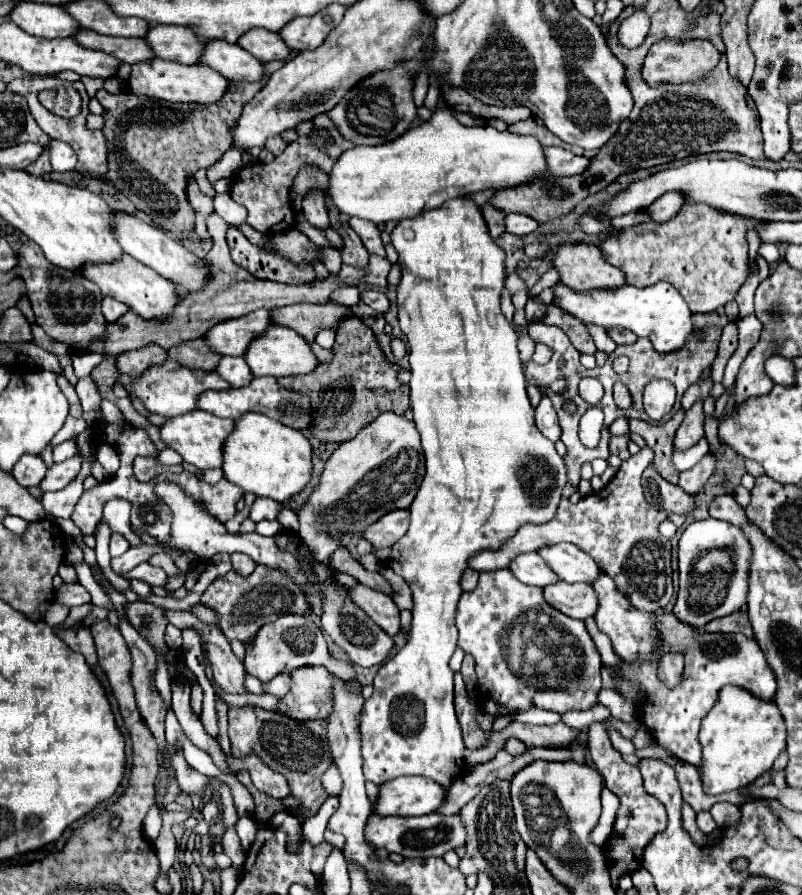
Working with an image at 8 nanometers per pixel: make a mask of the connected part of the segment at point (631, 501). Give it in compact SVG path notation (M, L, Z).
M644 447L638 455L632 455L622 463L614 479L600 491L582 497L578 503L570 503L568 499L560 501L556 517L546 523L524 523L514 537L510 537L496 551L480 551L470 561L468 567L476 571L496 571L504 569L512 557L528 551L536 551L542 545L554 543L574 543L584 553L594 557L598 567L608 573L618 591L630 599L632 605L640 611L658 611L668 605L672 599L672 567L670 567L670 551L672 545L658 533L658 523L666 519L664 513L652 509L644 499L644 491L640 485L642 471L650 465L654 453Z

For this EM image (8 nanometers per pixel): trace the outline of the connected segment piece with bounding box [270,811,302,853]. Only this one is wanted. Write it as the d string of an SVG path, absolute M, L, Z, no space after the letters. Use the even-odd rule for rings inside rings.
M280 811L270 815L270 825L276 829L282 829L288 835L288 853L298 853L300 833L302 833L302 823L298 821L298 817L294 817L288 811Z

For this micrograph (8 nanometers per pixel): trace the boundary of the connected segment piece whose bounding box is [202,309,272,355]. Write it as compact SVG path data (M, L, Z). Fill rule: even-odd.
M258 309L238 319L226 319L212 325L202 339L214 353L242 355L248 347L248 341L264 333L270 323L270 313L266 309Z

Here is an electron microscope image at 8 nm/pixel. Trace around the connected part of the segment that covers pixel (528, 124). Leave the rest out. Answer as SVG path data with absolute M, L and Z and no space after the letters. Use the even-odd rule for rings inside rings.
M532 115L530 119L524 119L524 121L520 121L520 123L510 125L508 131L510 131L510 133L518 133L518 135L532 135L532 137L536 137L542 145L556 145L556 147L568 149L568 151L572 151L572 153L576 153L576 155L584 155L584 149L580 149L580 147L576 147L576 145L568 145L568 143L560 141L556 135L548 133L548 129L544 129L544 123L542 123L536 115Z

